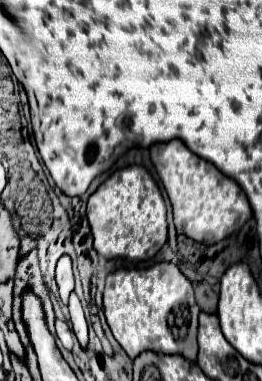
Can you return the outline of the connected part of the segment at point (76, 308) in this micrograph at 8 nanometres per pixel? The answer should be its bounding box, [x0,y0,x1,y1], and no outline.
[68,292,88,346]

